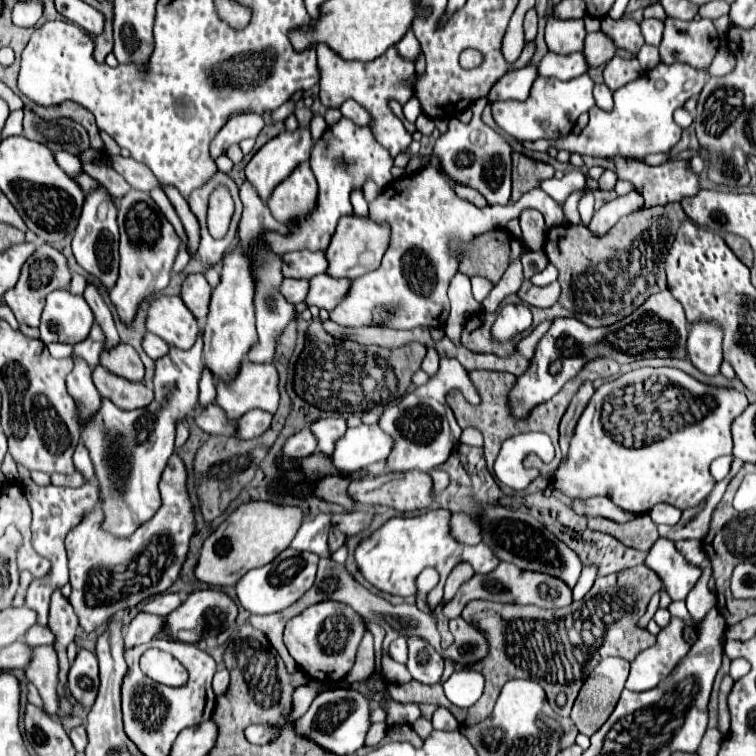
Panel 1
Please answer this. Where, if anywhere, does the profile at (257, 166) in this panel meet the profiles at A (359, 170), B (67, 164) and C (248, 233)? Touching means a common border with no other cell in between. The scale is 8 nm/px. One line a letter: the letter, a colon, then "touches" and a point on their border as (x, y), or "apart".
A: touches (310, 151)
B: apart
C: touches (256, 190)

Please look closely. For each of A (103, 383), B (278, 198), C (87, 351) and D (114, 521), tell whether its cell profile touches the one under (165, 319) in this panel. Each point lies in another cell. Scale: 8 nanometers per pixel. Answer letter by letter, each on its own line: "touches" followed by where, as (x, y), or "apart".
A: apart
B: apart
C: apart
D: touches (190, 347)

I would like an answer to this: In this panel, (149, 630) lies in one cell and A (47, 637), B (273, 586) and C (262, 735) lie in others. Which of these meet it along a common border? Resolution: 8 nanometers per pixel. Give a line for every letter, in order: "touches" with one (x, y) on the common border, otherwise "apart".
A: apart
B: apart
C: apart

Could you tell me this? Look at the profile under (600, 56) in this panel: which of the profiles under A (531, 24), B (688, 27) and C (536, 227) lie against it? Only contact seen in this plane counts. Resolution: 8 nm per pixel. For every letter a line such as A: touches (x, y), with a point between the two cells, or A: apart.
A: apart
B: apart
C: apart

